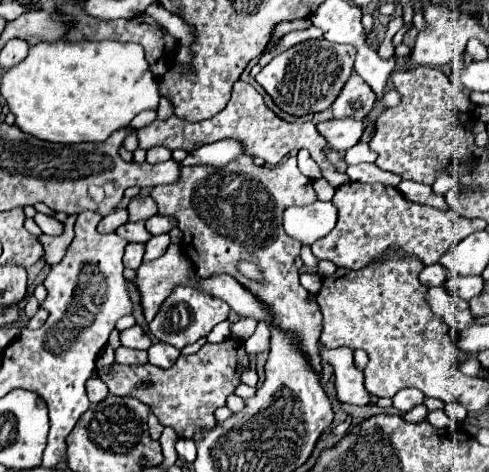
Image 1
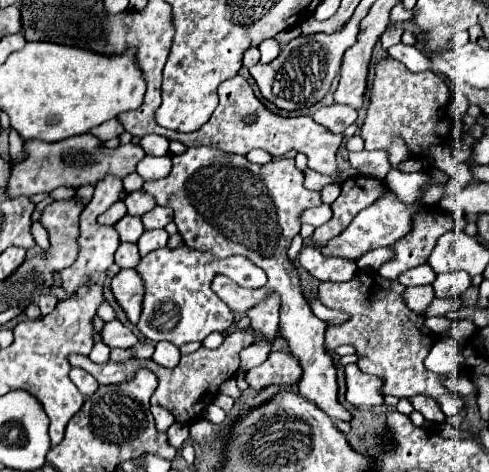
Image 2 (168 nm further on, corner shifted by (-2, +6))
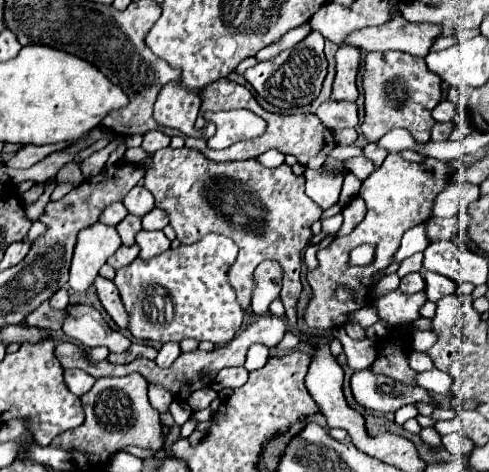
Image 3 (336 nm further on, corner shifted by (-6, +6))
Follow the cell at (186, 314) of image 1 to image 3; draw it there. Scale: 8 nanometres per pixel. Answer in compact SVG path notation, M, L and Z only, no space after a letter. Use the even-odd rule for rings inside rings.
M210 233L197 243L181 245L177 249L167 249L165 253L147 261L137 257L131 265L117 269L113 283L119 289L121 301L127 309L131 335L135 339L161 341L161 343L181 341L185 337L191 337L197 341L211 341L217 347L231 341L243 323L243 309L237 303L235 289L227 279L227 271L235 263L235 257L237 257L237 245L231 239Z

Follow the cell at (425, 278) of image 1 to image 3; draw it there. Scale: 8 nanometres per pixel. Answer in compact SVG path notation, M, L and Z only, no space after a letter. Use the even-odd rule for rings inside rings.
M411 273L411 275L405 275L405 277L401 279L399 289L401 289L403 293L409 293L409 295L411 295L411 293L419 293L419 291L425 289L425 281L423 281L421 273Z

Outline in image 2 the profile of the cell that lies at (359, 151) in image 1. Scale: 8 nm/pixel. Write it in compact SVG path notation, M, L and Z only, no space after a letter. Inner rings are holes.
M363 149L361 153L349 153L349 161L355 169L365 169L369 175L373 175L377 179L385 179L385 175L391 169L389 159L387 159L387 151Z

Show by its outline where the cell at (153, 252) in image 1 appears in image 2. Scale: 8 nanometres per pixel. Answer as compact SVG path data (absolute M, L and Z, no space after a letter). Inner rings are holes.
M165 229L145 231L145 233L139 237L139 241L137 241L137 247L139 247L141 257L145 257L147 253L151 253L151 251L155 251L155 249L165 247L165 245L167 245L167 239L169 239L169 235L167 235Z

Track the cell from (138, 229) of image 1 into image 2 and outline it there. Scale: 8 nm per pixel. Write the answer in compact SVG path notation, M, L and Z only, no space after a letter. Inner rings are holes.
M125 215L121 221L117 221L115 229L119 231L121 241L131 241L131 243L135 243L141 237L141 233L145 231L141 217L133 217L133 215Z

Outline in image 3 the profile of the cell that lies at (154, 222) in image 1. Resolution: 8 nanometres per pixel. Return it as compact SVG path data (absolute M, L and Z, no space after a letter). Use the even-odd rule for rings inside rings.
M153 209L151 213L147 213L143 217L143 229L145 231L153 231L153 229L163 229L165 225L169 225L169 217L165 211L161 209Z

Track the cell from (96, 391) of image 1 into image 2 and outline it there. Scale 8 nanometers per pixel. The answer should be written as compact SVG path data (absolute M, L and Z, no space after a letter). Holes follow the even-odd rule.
M71 369L71 381L79 387L79 391L85 395L85 397L91 397L97 389L99 389L99 383L93 375L89 375L87 371L83 369Z

